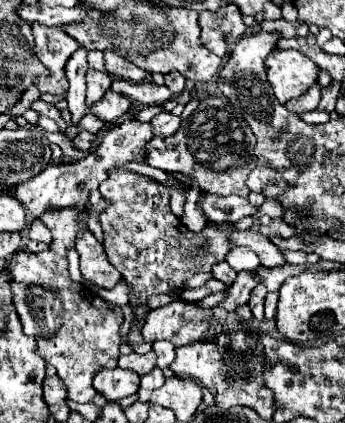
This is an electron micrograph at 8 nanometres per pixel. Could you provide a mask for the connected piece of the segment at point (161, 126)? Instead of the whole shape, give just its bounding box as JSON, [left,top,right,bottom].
[152,113,182,137]

